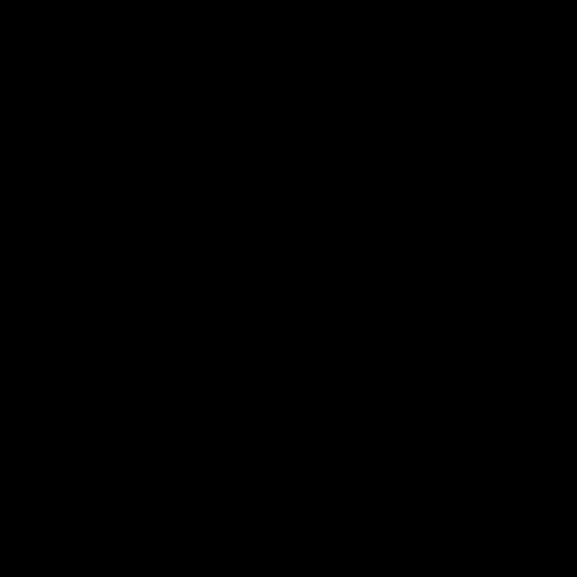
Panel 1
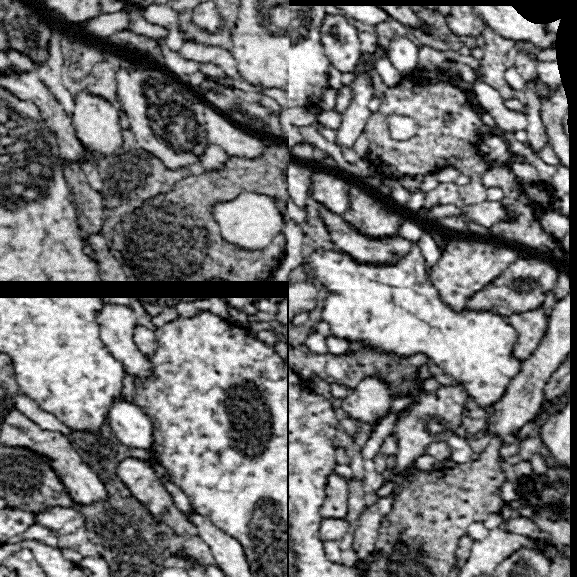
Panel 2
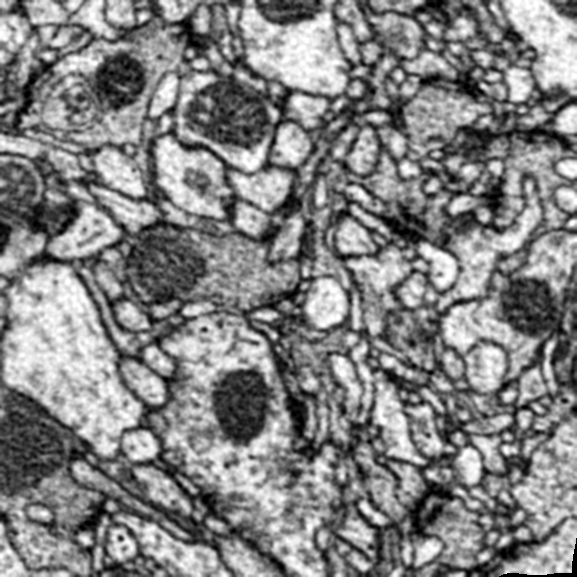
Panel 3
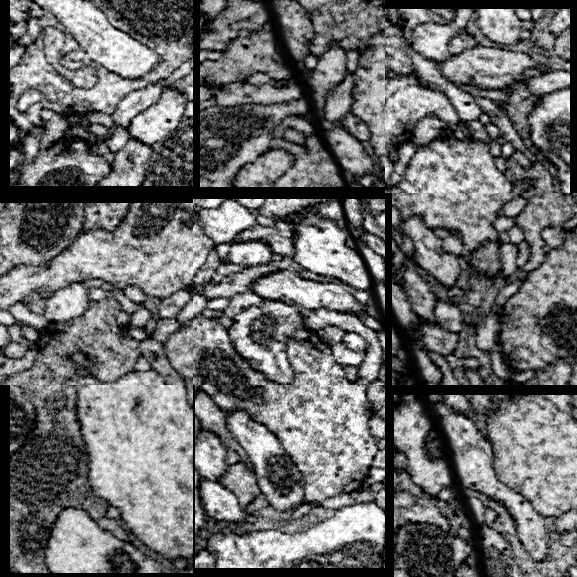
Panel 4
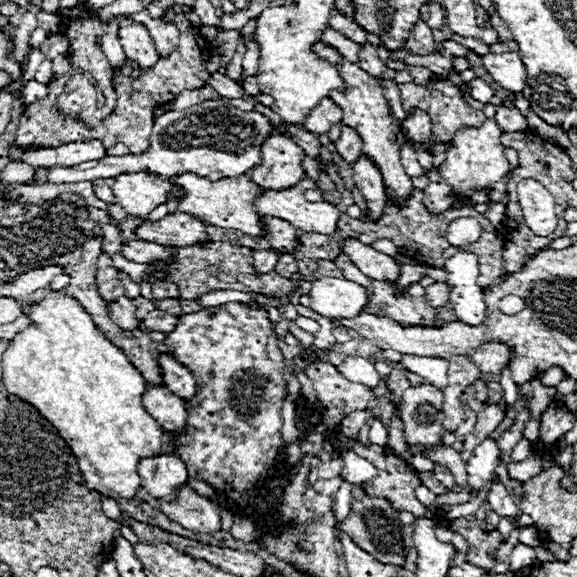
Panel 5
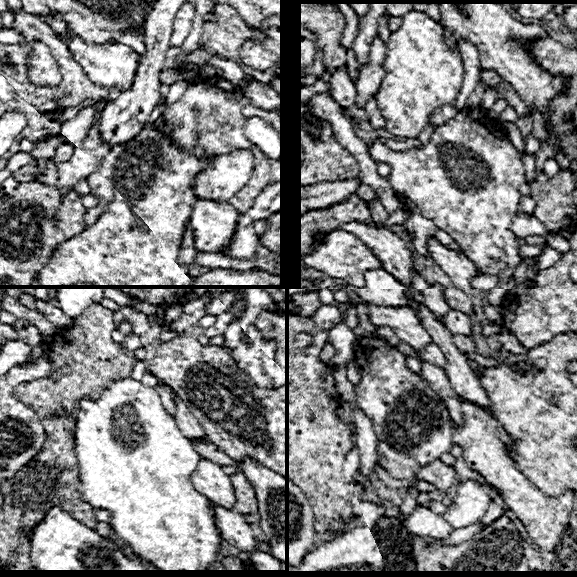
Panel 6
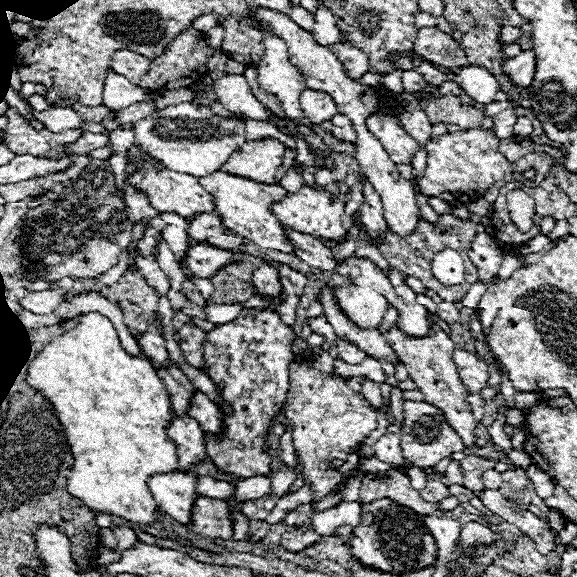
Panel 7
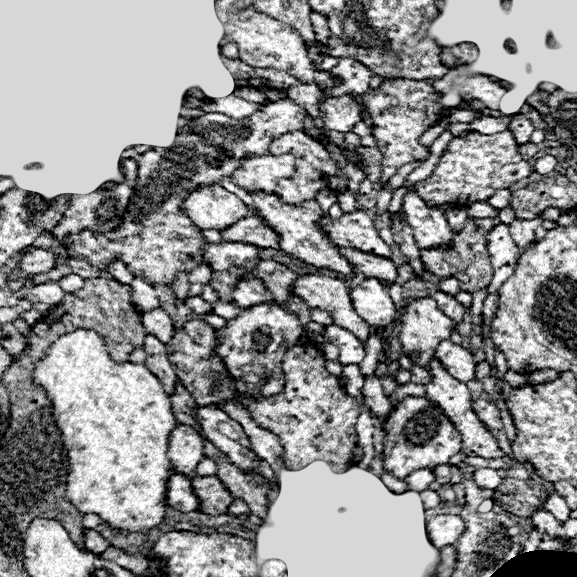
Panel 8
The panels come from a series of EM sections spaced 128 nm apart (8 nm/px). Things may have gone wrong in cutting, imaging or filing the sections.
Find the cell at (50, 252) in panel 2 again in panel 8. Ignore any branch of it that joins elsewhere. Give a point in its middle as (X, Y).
(117, 422)

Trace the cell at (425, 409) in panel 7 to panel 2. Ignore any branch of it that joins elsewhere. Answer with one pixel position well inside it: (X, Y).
(437, 416)

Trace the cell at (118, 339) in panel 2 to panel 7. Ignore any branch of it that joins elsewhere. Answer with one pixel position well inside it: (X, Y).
(190, 440)

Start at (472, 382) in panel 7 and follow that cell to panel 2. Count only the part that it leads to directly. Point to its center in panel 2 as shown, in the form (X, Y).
(532, 326)

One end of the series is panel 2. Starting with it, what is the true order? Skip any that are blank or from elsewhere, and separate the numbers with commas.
2, 3, 5, 7, 8, 4, 6

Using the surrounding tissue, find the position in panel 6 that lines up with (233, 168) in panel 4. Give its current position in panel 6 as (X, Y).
(201, 167)

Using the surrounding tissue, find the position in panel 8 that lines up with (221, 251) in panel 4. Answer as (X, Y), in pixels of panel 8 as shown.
(224, 247)

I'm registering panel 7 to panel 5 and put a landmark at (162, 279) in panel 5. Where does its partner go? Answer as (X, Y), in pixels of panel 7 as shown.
(183, 281)

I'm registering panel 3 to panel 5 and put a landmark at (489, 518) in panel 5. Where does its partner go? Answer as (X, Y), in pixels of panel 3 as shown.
(487, 514)

